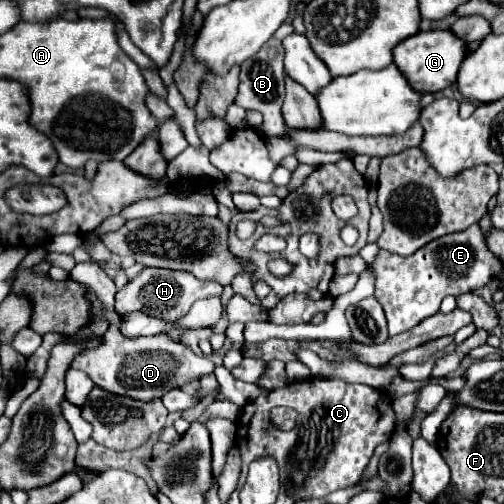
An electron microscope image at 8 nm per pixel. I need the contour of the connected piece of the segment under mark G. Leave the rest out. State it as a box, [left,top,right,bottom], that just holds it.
[393,30,465,94]

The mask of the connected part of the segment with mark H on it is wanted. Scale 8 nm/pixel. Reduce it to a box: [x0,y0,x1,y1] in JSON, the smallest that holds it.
[115,268,223,322]

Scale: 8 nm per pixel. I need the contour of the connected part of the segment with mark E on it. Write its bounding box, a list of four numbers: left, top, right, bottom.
[369,226,503,336]

